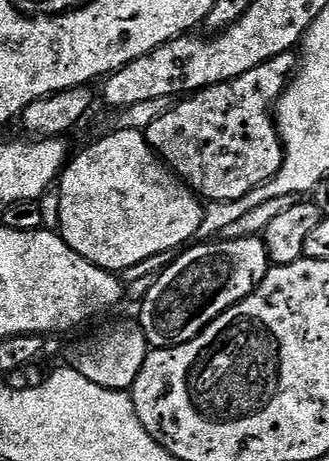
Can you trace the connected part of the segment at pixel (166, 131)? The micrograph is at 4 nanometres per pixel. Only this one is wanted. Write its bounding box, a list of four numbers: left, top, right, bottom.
[144,54,295,203]

